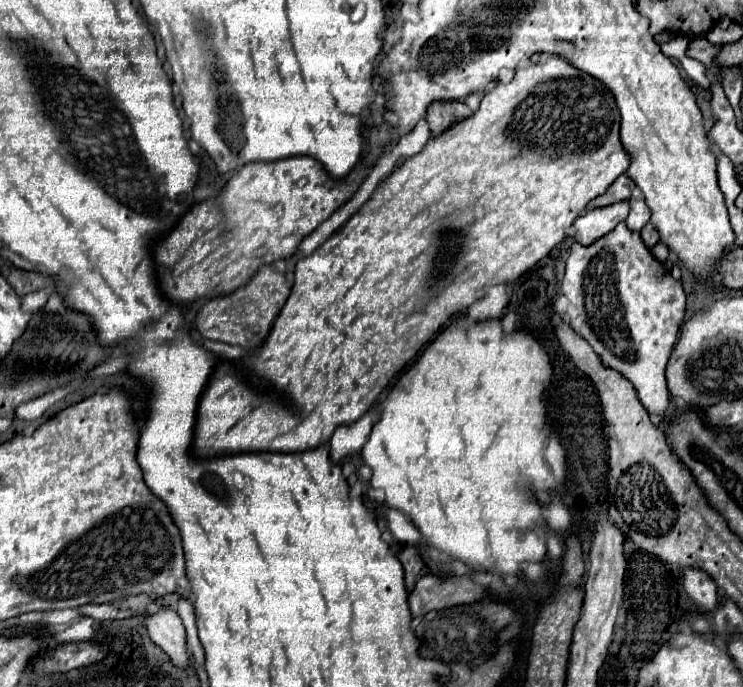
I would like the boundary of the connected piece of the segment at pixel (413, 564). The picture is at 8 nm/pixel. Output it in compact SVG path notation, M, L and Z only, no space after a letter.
M407 546L407 548L399 554L399 560L403 560L405 586L407 586L407 590L411 592L413 586L415 586L415 582L417 582L417 576L419 576L421 570L423 570L421 552L419 552L419 548L415 548L415 546Z

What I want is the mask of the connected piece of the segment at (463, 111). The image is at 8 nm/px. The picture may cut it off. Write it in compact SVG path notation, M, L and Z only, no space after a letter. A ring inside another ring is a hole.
M437 102L431 104L427 110L427 124L433 136L443 134L445 130L449 130L455 122L469 118L473 112L463 104L463 102Z

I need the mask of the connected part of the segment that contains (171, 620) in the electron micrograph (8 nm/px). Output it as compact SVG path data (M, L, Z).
M161 606L157 612L147 614L145 628L149 638L169 654L175 666L185 668L189 664L189 656L185 652L185 628L175 608Z

